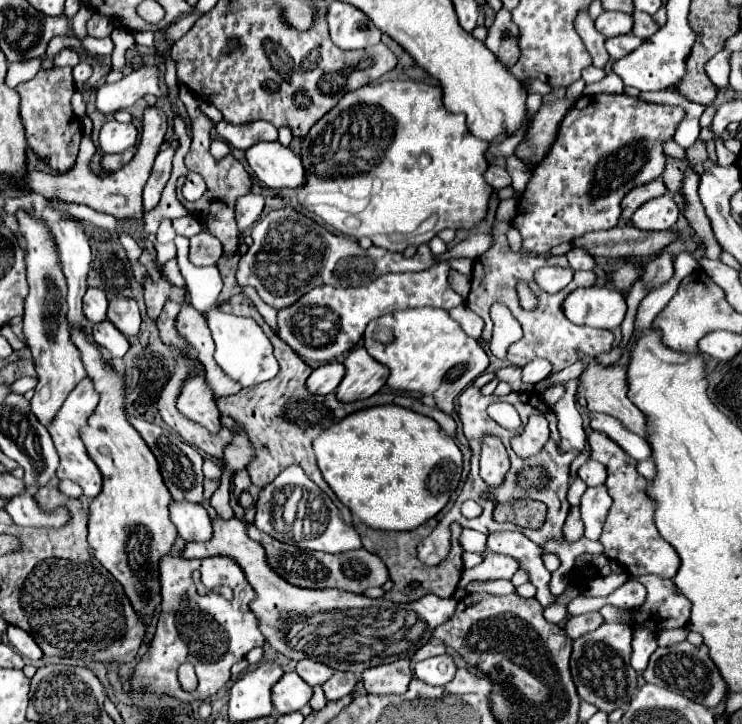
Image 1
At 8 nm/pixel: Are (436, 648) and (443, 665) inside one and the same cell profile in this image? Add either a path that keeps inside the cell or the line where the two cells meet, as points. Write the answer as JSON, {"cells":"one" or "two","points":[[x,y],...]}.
{"cells":"two","points":[[412,666],[414,664],[417,664],[419,661],[434,656],[444,655],[447,651]]}

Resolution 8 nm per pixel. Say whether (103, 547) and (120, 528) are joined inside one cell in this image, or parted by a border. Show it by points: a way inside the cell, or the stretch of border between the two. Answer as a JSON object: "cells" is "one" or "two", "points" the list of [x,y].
{"cells":"one","points":[[114,539]]}

